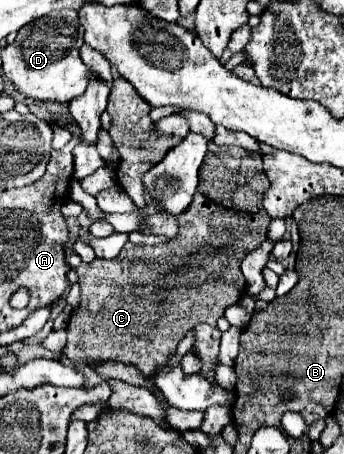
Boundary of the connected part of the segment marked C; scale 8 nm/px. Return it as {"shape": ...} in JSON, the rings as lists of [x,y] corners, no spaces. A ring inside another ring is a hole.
{"shape":[[[197,192],[193,196],[191,208],[175,218],[179,224],[183,224],[183,232],[177,232],[177,236],[169,242],[161,242],[155,246],[127,242],[121,254],[113,260],[95,258],[89,264],[81,262],[81,266],[77,266],[81,302],[69,320],[67,344],[63,348],[63,356],[67,356],[73,364],[91,366],[109,360],[127,360],[127,364],[137,366],[145,378],[151,378],[151,372],[155,372],[155,364],[167,362],[167,356],[175,352],[187,330],[191,330],[199,322],[215,326],[215,322],[223,316],[223,310],[243,298],[247,282],[239,266],[241,260],[249,252],[257,250],[259,244],[265,240],[271,222],[267,212],[235,212],[207,200],[203,194]],[[197,242],[205,242],[205,258],[199,254],[193,256]]]}

